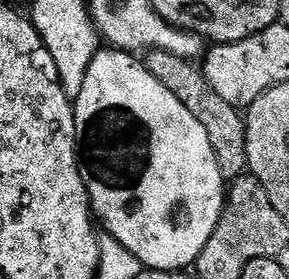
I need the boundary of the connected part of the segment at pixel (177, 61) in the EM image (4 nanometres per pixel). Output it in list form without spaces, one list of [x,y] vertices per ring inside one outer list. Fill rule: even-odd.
[[[151,51],[145,54],[144,64],[148,72],[156,75],[156,79],[160,79],[160,83],[164,83],[164,87],[168,87],[168,91],[172,91],[172,95],[176,95],[176,99],[180,99],[180,103],[184,103],[192,115],[196,115],[200,127],[208,131],[208,140],[216,151],[216,163],[220,163],[220,171],[227,182],[233,183],[237,177],[243,176],[248,169],[243,114],[232,107],[232,103],[227,103],[220,95],[216,95],[216,91],[212,91],[212,83],[208,83],[201,68],[193,60],[168,55],[168,51]]]

